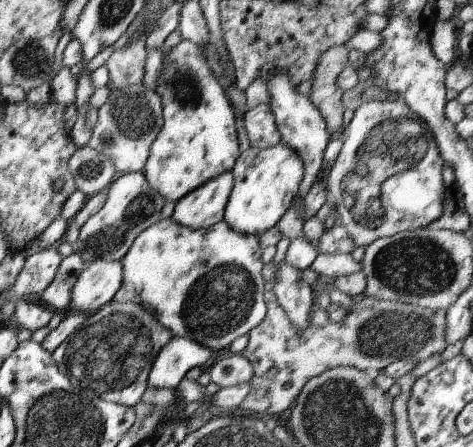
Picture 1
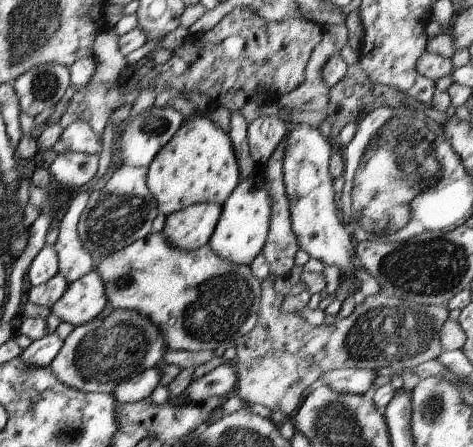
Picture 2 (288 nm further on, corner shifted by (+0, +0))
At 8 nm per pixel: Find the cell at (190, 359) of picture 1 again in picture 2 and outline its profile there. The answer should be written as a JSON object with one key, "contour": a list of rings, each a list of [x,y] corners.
{"contour":[[[157,366],[153,370],[145,370],[137,376],[133,376],[131,380],[119,384],[113,392],[109,392],[117,404],[135,404],[141,402],[143,398],[149,398],[151,392],[155,390],[155,386],[159,386],[159,372]]]}

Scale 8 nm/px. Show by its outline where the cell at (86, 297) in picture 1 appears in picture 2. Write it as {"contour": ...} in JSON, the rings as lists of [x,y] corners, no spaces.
{"contour":[[[93,270],[69,284],[63,296],[49,310],[61,322],[69,322],[75,328],[89,324],[97,316],[103,316],[109,310],[109,304],[101,276]]]}

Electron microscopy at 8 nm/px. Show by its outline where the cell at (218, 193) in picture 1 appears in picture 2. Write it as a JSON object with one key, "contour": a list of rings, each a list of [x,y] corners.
{"contour":[[[195,204],[165,218],[161,234],[169,246],[181,252],[197,252],[207,246],[217,220],[221,216],[219,204]]]}

